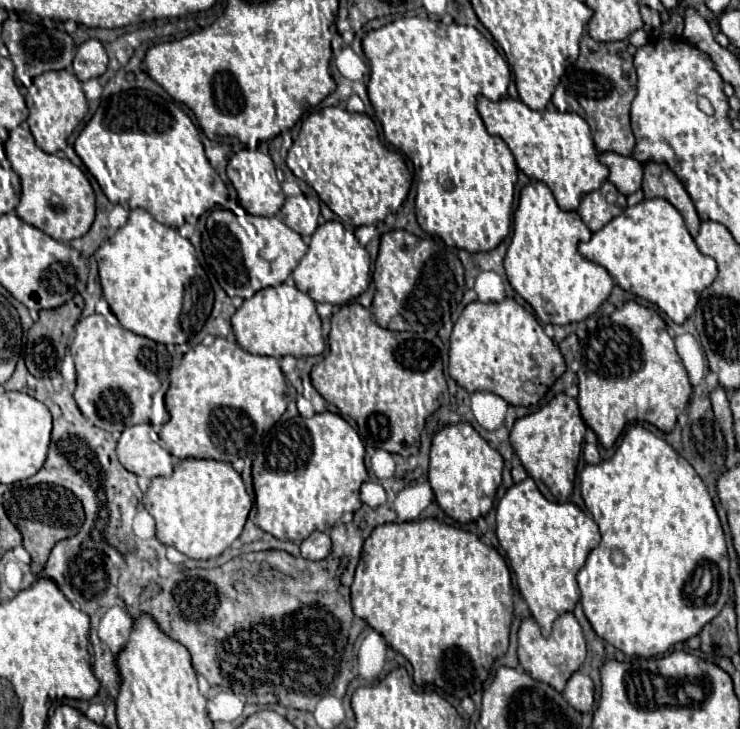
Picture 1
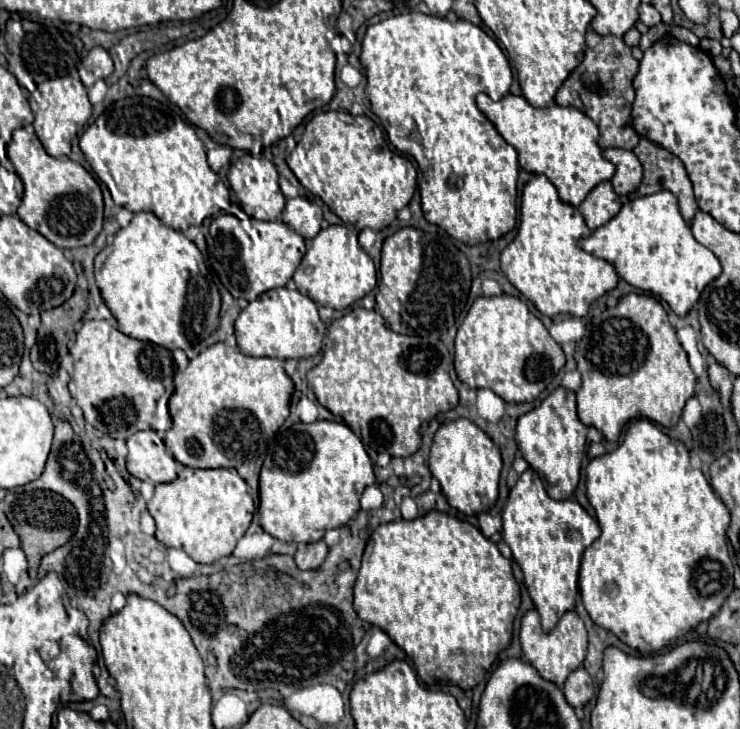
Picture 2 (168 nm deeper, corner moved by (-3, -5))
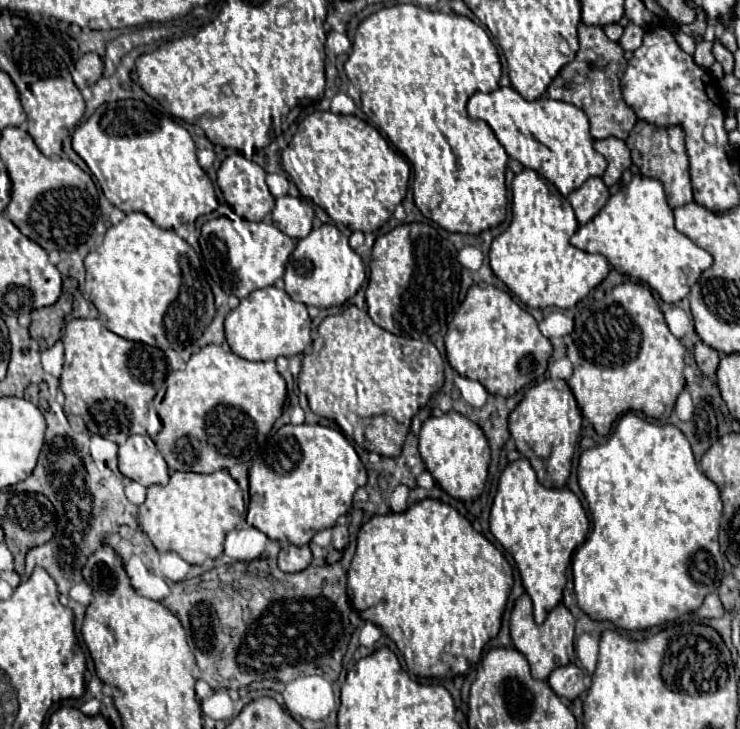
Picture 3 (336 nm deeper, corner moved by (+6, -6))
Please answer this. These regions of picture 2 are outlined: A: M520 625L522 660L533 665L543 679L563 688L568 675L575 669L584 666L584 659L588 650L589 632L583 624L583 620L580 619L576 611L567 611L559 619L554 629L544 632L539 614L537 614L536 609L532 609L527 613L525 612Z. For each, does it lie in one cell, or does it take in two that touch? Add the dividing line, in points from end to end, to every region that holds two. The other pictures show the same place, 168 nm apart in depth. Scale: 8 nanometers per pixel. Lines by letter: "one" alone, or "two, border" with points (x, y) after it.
A: one

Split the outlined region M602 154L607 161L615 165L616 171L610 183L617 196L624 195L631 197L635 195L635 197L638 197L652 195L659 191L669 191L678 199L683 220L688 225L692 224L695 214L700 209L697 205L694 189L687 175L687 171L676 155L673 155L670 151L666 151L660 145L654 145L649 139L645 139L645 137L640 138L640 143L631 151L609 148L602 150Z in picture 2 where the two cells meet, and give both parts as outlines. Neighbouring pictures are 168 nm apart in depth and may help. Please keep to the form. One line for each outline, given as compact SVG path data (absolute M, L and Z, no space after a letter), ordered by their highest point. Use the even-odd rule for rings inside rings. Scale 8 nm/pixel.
M645 137L640 138L640 143L638 143L632 151L643 167L643 180L635 192L635 197L652 195L659 191L669 191L678 199L683 220L685 220L688 225L691 225L695 214L700 209L697 205L693 186L681 160L670 151L666 151L663 147L660 147L660 145L654 145L649 139L645 139Z
M609 148L602 150L603 157L615 165L615 174L610 180L617 196L635 195L643 180L643 167L633 151Z

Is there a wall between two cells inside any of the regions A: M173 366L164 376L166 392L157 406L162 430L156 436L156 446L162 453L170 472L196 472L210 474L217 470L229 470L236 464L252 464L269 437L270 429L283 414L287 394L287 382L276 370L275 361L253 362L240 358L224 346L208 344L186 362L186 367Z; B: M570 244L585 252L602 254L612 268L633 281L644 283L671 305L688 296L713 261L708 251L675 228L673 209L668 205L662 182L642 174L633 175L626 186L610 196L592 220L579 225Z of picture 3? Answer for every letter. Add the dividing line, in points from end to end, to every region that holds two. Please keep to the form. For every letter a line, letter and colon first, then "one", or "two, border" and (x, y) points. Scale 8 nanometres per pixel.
A: one
B: one

